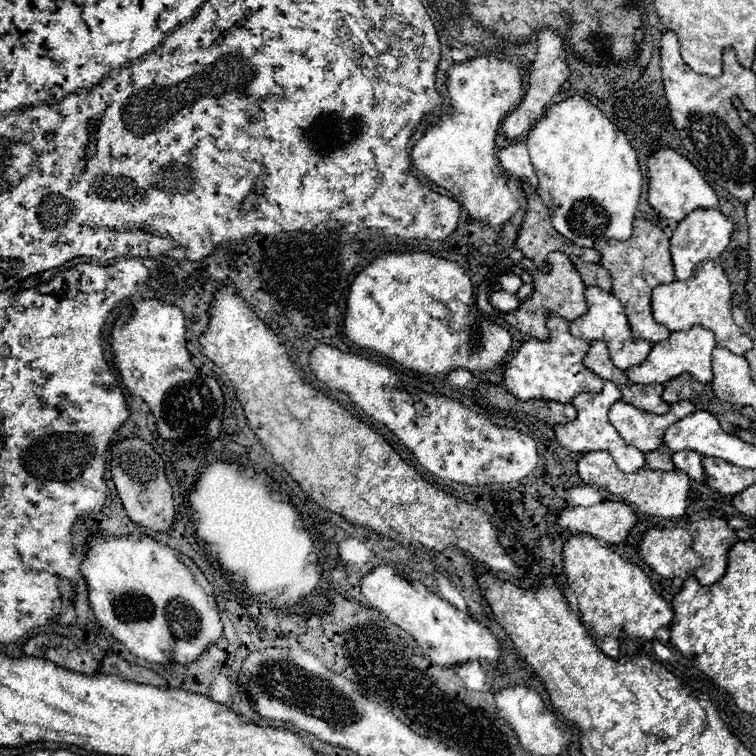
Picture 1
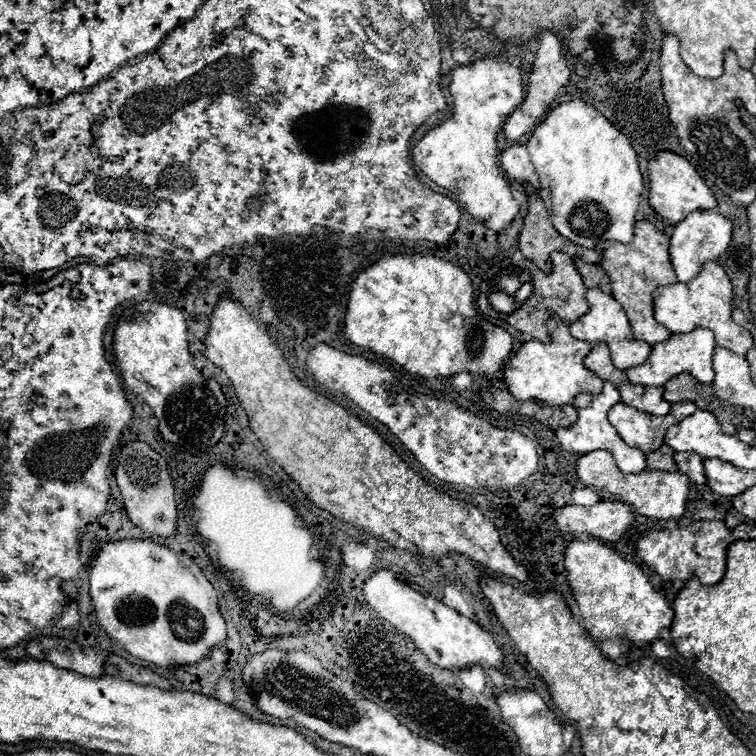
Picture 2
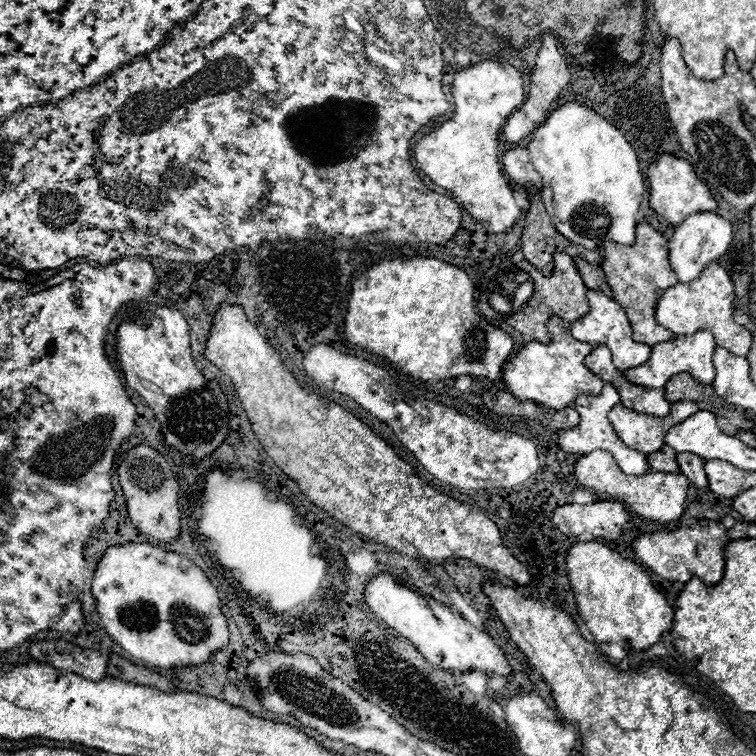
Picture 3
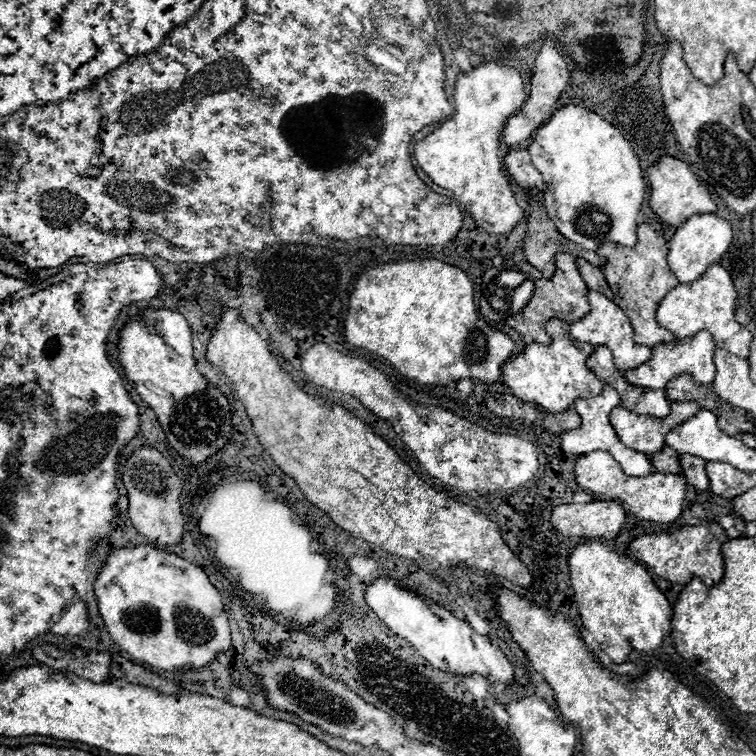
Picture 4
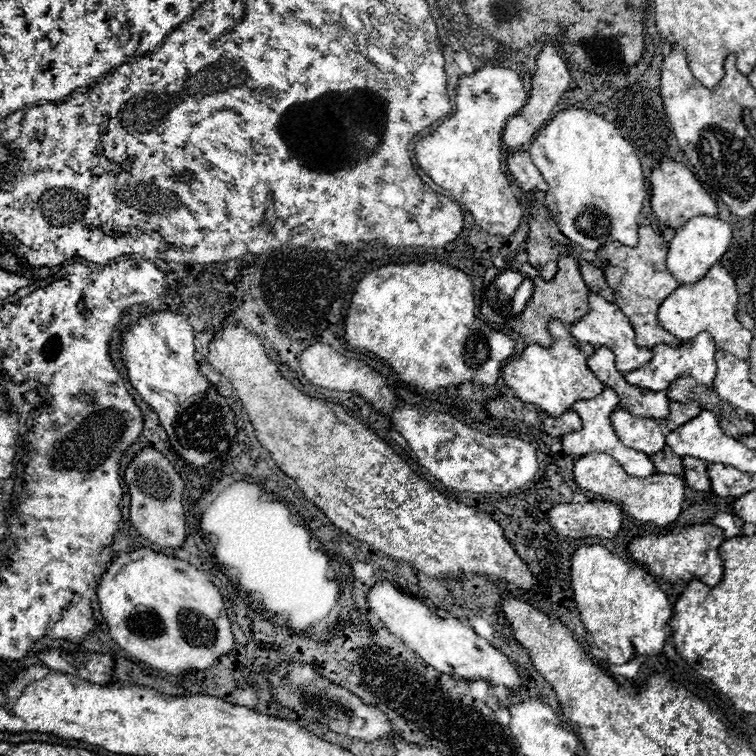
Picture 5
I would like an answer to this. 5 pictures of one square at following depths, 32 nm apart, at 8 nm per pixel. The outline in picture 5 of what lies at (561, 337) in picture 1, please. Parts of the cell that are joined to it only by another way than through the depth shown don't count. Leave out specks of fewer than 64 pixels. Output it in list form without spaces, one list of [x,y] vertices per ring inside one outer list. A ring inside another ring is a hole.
[[[550,320],[547,330],[552,334],[552,346],[550,348],[544,348],[540,344],[526,346],[516,360],[510,360],[502,368],[502,378],[522,402],[534,404],[536,408],[550,416],[560,416],[566,410],[570,410],[570,406],[576,400],[586,400],[602,394],[604,384],[592,374],[592,370],[586,368],[586,360],[594,354],[594,348],[590,344],[584,344],[582,354],[580,342],[570,336],[568,328],[560,320]]]

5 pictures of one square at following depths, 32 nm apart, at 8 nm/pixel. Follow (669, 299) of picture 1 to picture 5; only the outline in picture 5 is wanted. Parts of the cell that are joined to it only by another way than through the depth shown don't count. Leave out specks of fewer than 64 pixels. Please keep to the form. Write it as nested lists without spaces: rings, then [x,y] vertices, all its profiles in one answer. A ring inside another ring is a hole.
[[[714,264],[708,270],[708,274],[704,274],[696,284],[678,286],[672,292],[672,296],[668,296],[660,304],[658,322],[668,332],[672,332],[678,340],[692,340],[702,330],[710,332],[718,348],[722,348],[722,350],[726,350],[742,360],[748,360],[752,332],[746,330],[736,320],[736,302],[738,302],[738,290],[734,286],[732,276],[720,264]]]

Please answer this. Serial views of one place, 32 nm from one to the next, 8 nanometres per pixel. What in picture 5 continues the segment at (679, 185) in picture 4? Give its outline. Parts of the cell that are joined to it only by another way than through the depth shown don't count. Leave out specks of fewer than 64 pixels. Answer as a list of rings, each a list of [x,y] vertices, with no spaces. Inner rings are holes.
[[[662,160],[656,168],[652,168],[650,172],[650,206],[652,212],[656,214],[656,218],[670,226],[670,228],[680,228],[684,226],[692,216],[702,216],[702,214],[718,214],[718,206],[716,202],[710,198],[710,194],[706,192],[706,188],[696,180],[696,176],[686,168],[686,164],[682,162],[674,162],[674,160]]]

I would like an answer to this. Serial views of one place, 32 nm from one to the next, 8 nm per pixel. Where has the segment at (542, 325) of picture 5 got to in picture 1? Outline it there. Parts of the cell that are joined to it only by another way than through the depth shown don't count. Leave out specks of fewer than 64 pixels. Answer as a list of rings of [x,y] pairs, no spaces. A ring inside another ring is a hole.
[[[552,252],[548,256],[548,264],[550,264],[550,272],[542,272],[538,268],[530,270],[530,274],[534,278],[534,292],[518,306],[518,310],[508,312],[508,314],[502,314],[502,320],[505,320],[517,330],[522,330],[522,334],[528,334],[526,338],[548,340],[546,312],[556,312],[564,320],[576,320],[582,314],[586,314],[586,310],[588,310],[588,304],[586,304],[586,298],[584,298],[586,286],[584,286],[582,278],[580,278],[578,270],[570,262],[570,258],[566,254]]]

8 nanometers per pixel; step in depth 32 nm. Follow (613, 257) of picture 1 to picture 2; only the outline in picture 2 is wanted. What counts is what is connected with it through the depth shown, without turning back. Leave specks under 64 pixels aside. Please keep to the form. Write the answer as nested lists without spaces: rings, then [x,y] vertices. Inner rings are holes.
[[[638,220],[634,224],[632,244],[620,244],[620,242],[614,242],[614,240],[600,240],[594,248],[596,252],[602,254],[600,266],[610,276],[612,296],[626,310],[634,340],[644,340],[652,346],[656,342],[664,342],[672,336],[672,332],[668,328],[664,328],[662,324],[658,324],[654,320],[654,308],[652,308],[652,304],[654,304],[652,292],[658,286],[666,286],[666,284],[676,282],[676,274],[674,274],[674,268],[670,264],[668,246],[670,246],[670,240],[668,240],[668,236],[664,236],[664,232],[660,232],[656,226],[652,226],[646,220]]]

